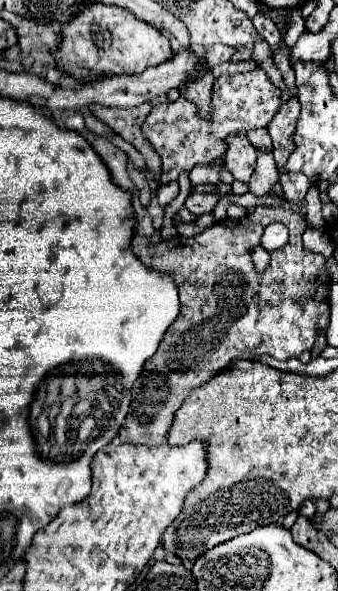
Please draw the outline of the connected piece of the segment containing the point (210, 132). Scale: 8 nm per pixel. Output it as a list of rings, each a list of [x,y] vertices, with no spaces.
[[[255,69],[249,73],[237,73],[229,77],[219,77],[213,83],[213,101],[211,101],[211,119],[199,119],[197,107],[179,97],[173,103],[157,105],[147,115],[143,123],[143,133],[147,141],[155,147],[163,161],[161,183],[175,181],[181,171],[191,171],[199,163],[211,163],[225,155],[225,137],[237,131],[247,133],[257,127],[267,127],[273,119],[281,101],[281,91],[269,81],[263,69]]]

